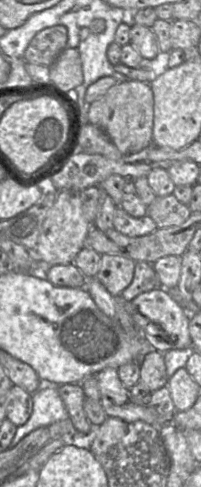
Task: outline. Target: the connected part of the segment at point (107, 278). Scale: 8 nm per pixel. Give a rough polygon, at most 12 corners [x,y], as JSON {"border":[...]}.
{"border":[[102,254],[95,278],[113,296],[133,280],[136,262]]}

